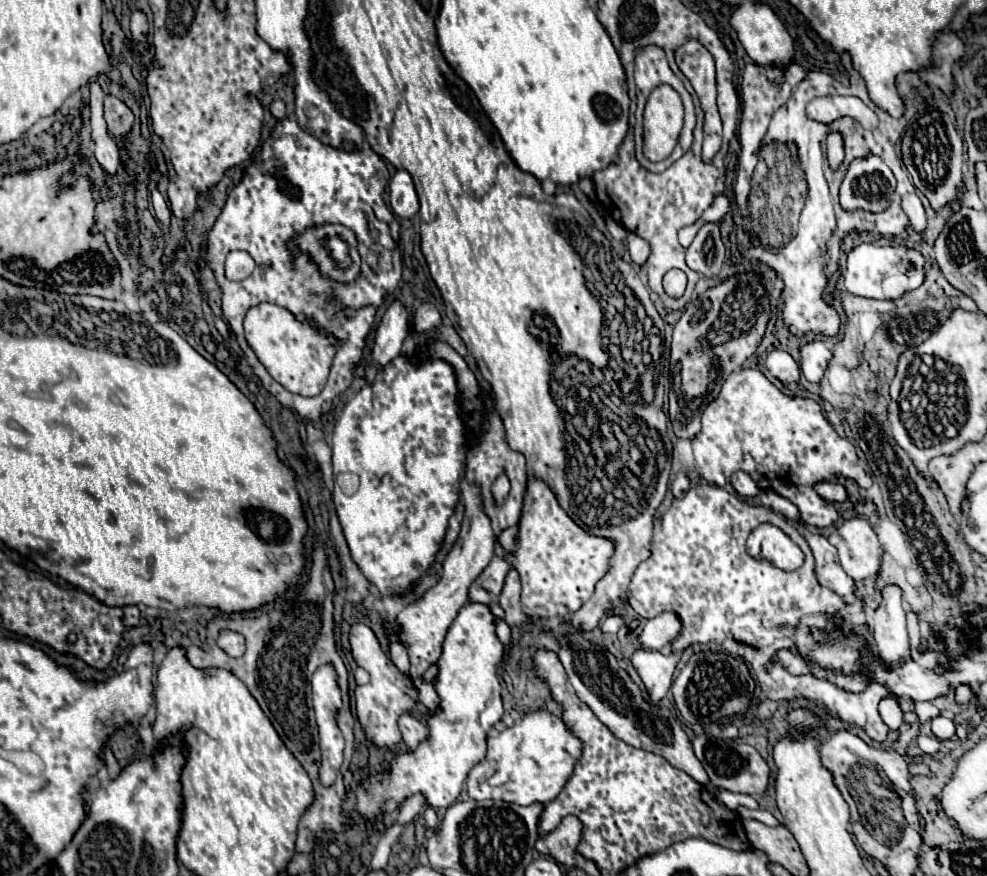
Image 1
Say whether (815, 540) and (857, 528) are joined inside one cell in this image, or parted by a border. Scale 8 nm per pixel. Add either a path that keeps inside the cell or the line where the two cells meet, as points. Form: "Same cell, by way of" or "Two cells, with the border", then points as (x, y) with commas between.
Two cells, with the border (828, 539), (838, 550), (838, 557), (844, 571), (855, 582)

